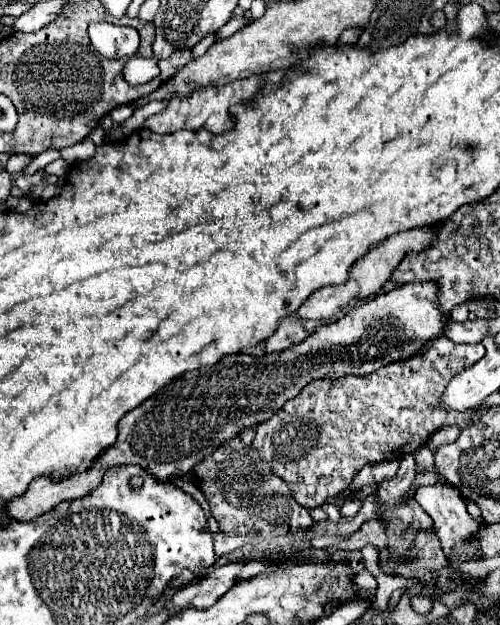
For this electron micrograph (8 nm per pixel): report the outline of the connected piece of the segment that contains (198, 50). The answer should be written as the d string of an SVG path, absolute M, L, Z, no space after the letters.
M213 33L213 35L204 37L198 44L196 44L192 49L193 59L197 59L198 57L203 56L207 49L215 42L215 39L216 33Z

